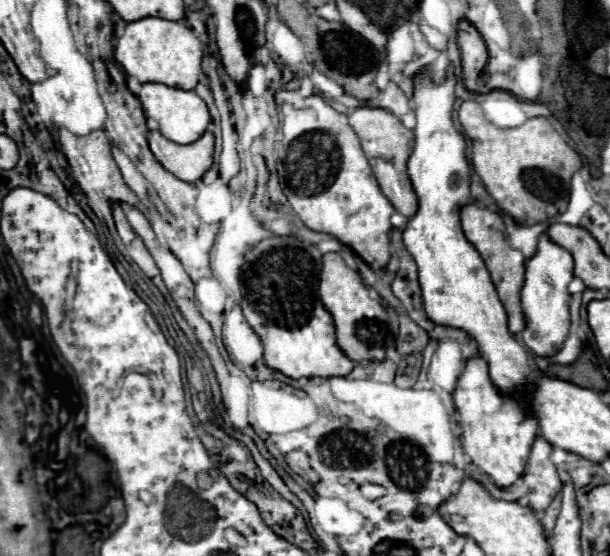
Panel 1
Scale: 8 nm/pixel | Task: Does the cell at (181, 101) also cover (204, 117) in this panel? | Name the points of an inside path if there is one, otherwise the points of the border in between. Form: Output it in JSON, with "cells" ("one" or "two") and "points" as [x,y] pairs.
{"cells":"one","points":[[192,113]]}

